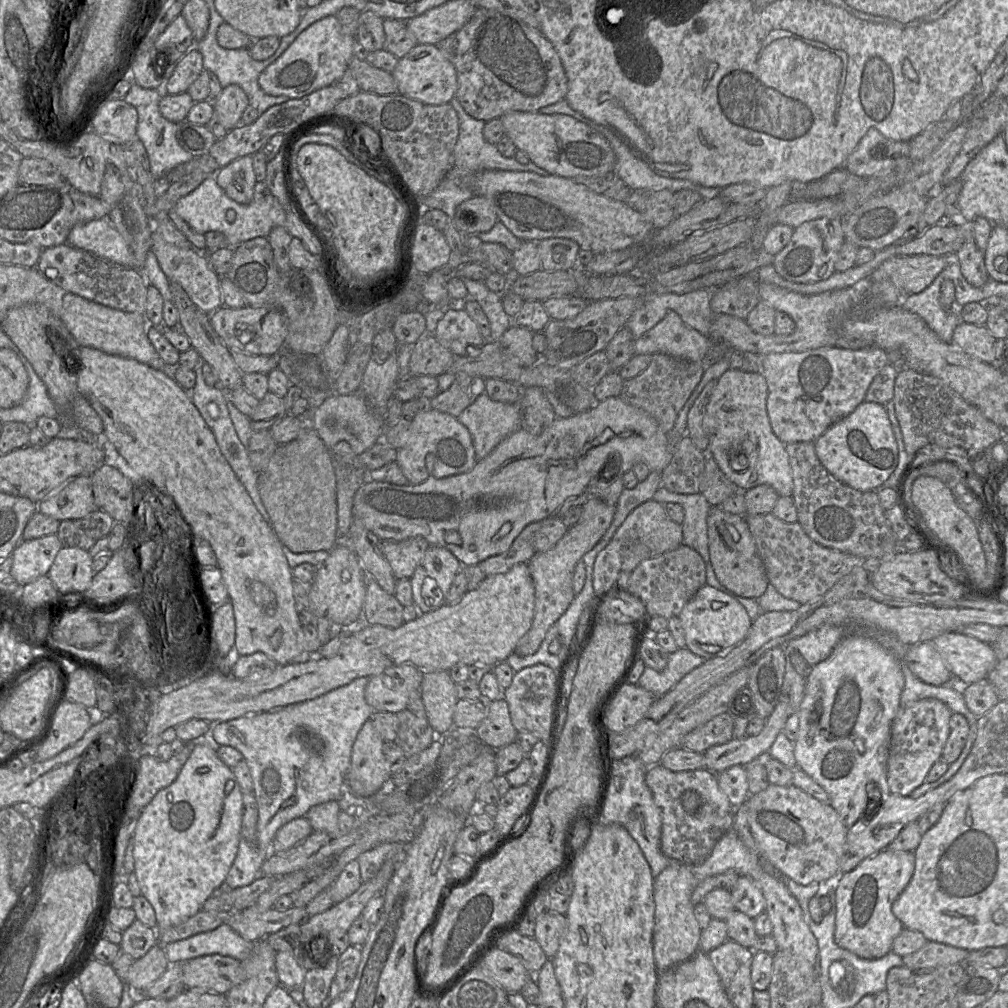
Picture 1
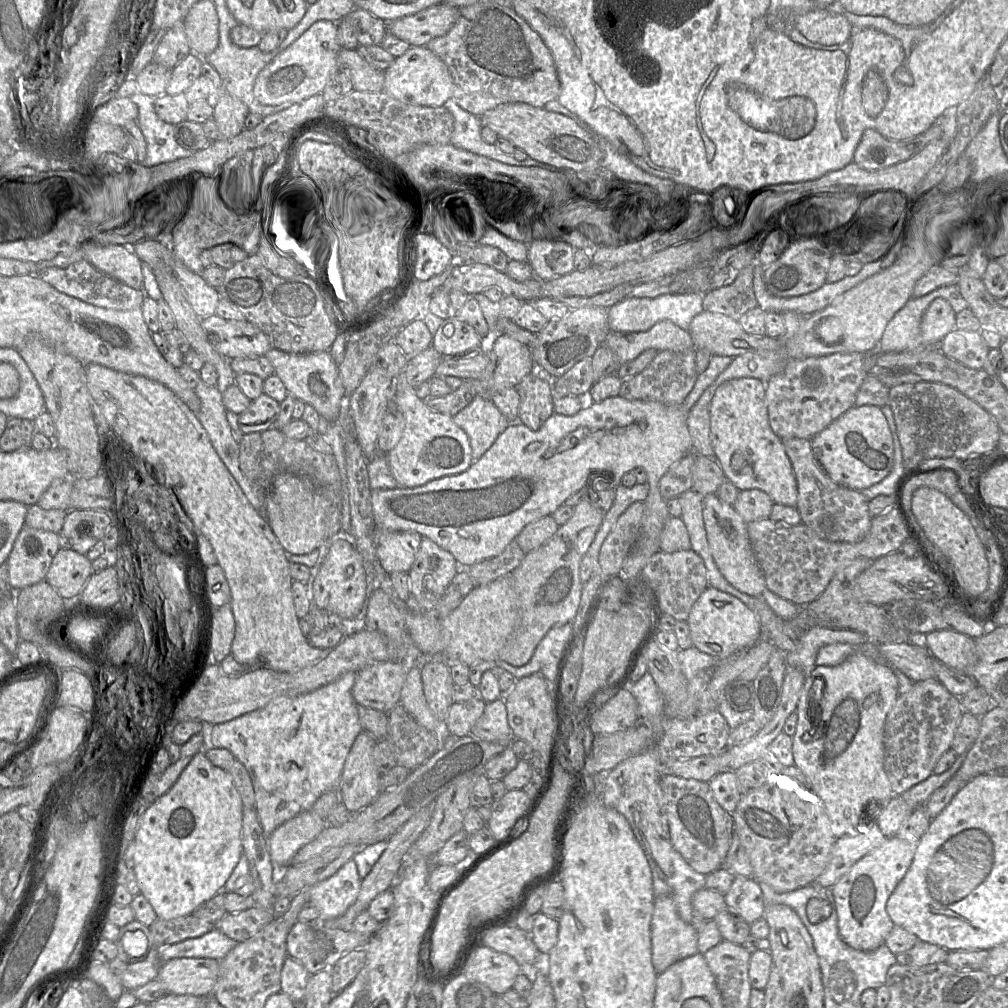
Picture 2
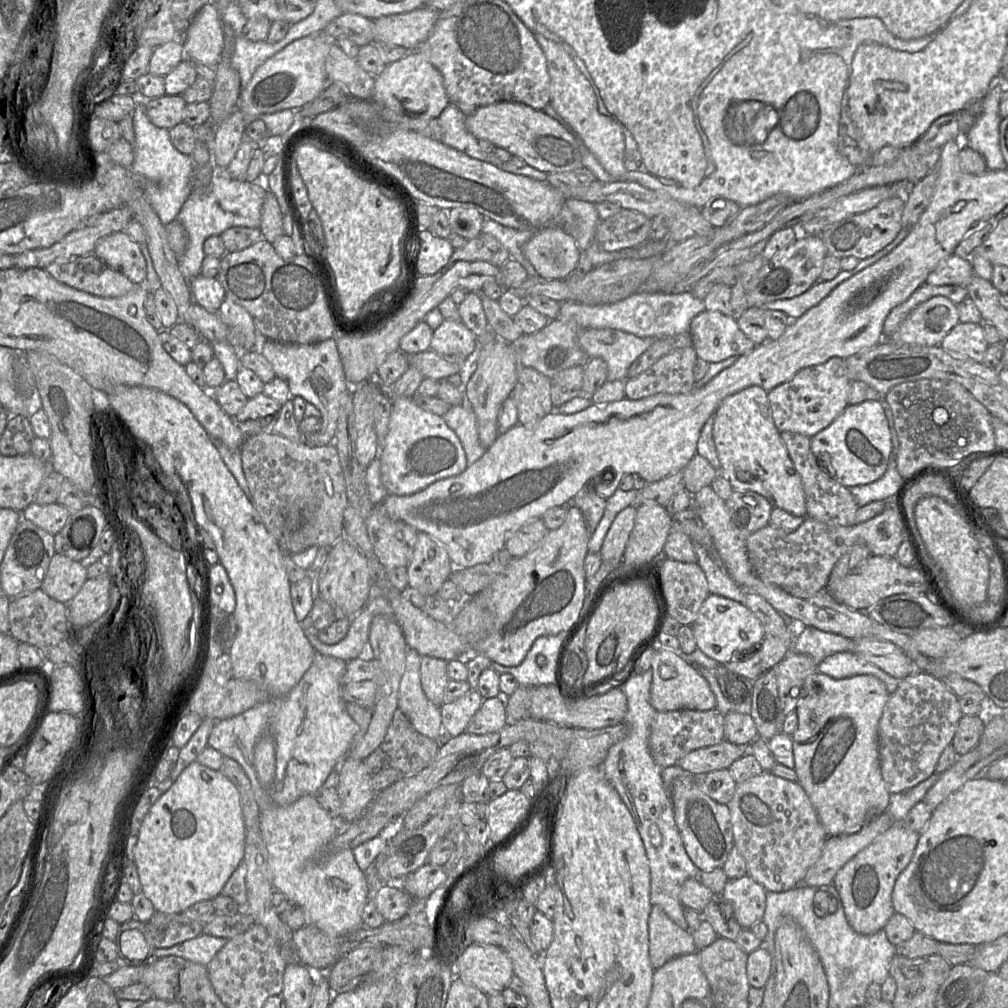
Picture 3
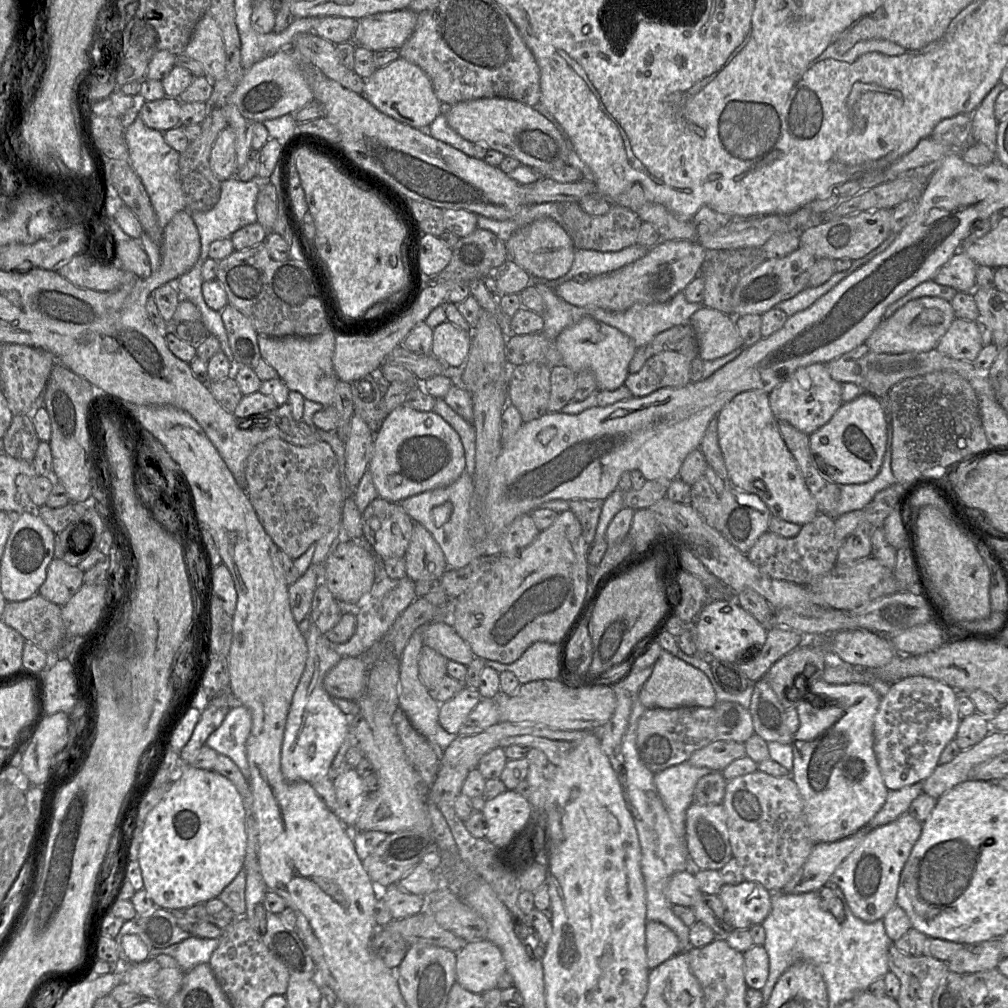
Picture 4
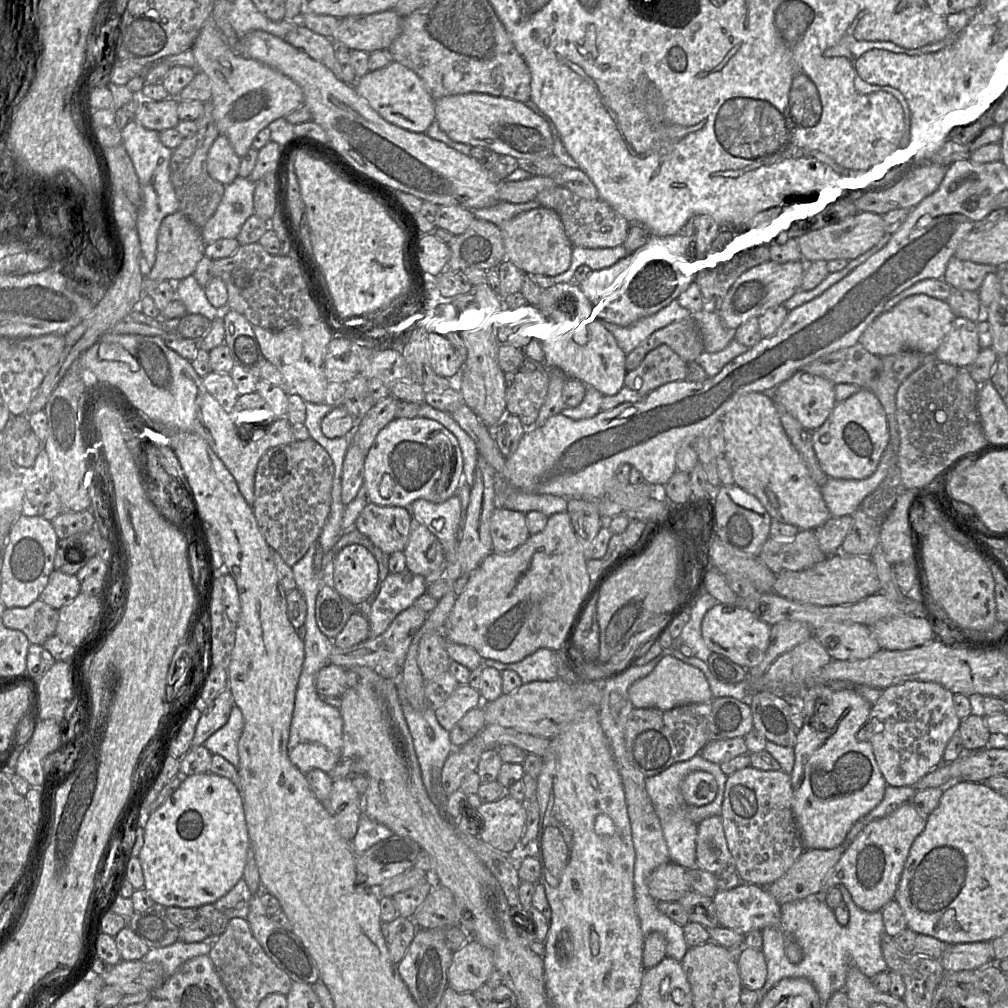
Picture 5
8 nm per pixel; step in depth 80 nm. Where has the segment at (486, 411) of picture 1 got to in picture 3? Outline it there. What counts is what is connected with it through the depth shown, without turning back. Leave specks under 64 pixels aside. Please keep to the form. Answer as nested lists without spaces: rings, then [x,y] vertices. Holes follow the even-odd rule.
[[[466,403],[451,408],[442,416],[461,441],[467,458],[467,466],[471,466],[485,453],[477,429],[476,415],[470,405]]]

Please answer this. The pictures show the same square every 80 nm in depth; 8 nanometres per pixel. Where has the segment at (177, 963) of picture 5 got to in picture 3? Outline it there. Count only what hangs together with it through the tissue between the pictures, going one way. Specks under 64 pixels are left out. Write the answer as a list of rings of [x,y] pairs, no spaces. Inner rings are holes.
[[[201,934],[196,938],[176,944],[170,948],[155,948],[153,959],[178,956],[208,966],[217,952],[227,943],[224,938]]]

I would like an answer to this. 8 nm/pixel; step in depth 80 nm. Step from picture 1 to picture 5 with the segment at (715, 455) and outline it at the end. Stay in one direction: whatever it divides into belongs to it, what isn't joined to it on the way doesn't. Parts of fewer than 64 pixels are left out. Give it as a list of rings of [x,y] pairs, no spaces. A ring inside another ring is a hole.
[[[751,392],[741,396],[721,420],[725,452],[735,484],[755,496],[772,519],[794,525],[800,530],[808,530],[822,526],[831,518],[821,488],[813,481],[800,455],[789,441],[781,425],[776,404],[769,395]]]

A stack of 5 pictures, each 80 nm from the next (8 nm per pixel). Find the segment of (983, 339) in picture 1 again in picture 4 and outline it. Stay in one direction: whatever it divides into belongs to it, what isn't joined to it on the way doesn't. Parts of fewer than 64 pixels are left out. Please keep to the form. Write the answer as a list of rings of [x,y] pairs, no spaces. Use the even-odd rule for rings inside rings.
[[[955,318],[935,349],[953,359],[973,362],[982,348],[976,322]]]

